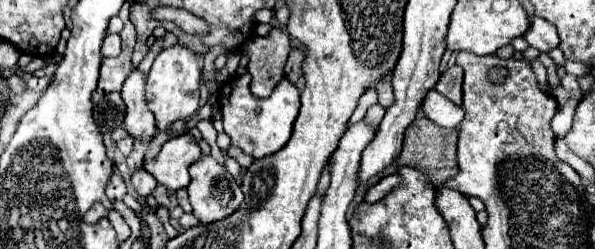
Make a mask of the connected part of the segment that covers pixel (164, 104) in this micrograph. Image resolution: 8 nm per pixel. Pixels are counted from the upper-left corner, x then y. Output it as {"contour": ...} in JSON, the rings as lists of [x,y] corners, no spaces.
{"contour":[[[173,45],[161,51],[147,75],[145,83],[145,99],[149,109],[155,115],[155,125],[159,131],[169,131],[171,125],[179,119],[191,117],[199,109],[199,81],[201,81],[201,67],[193,51]]]}

